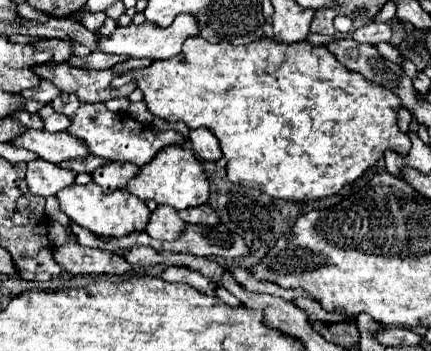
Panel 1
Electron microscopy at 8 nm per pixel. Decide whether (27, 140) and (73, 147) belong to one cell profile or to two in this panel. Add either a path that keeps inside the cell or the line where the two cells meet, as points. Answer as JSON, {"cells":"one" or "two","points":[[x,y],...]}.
{"cells":"one","points":[[41,146]]}

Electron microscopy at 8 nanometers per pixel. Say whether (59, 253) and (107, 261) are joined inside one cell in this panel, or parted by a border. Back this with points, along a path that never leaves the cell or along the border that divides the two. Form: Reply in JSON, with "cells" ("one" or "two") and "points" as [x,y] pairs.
{"cells":"one","points":[[77,267],[102,263]]}

